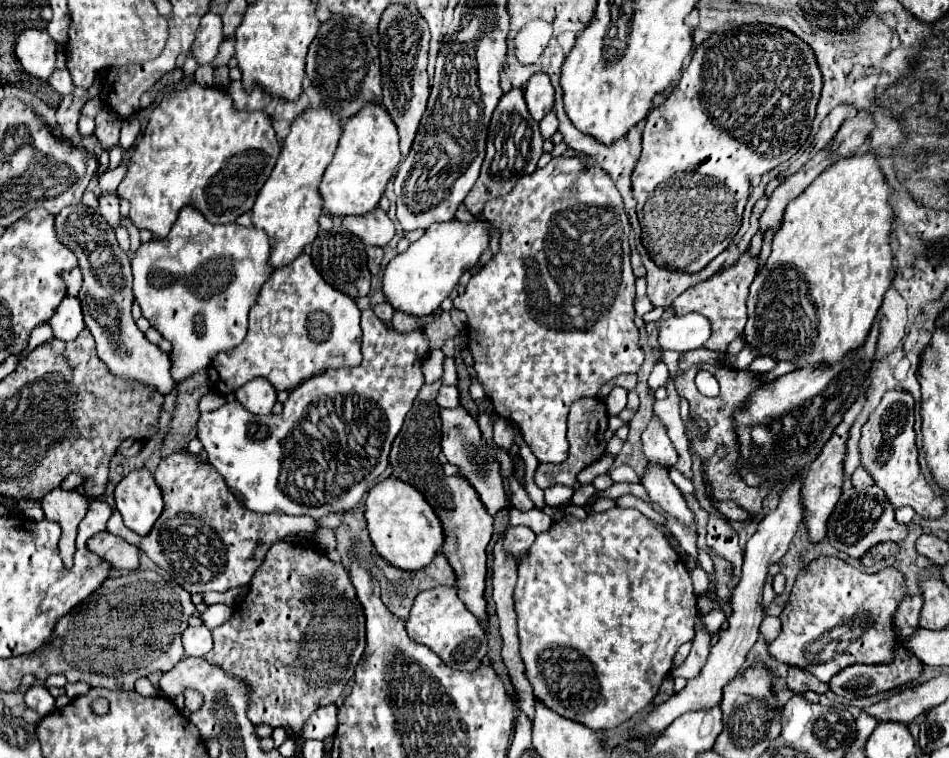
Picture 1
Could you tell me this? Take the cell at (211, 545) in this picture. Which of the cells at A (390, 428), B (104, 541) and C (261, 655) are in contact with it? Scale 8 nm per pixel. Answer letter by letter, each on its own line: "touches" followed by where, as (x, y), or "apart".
A: touches (253, 510)
B: touches (123, 538)
C: touches (262, 561)

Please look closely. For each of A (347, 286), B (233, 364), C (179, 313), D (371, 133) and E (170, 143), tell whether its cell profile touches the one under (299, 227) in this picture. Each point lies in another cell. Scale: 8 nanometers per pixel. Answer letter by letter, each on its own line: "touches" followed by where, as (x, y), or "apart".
A: touches (312, 241)
B: touches (292, 261)
C: touches (268, 242)
D: touches (326, 169)
E: touches (268, 177)

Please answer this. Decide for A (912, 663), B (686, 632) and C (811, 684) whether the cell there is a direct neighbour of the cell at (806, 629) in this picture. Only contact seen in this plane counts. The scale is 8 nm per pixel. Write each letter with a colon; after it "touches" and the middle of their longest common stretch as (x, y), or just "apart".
A: touches (866, 663)
B: apart
C: touches (809, 673)

